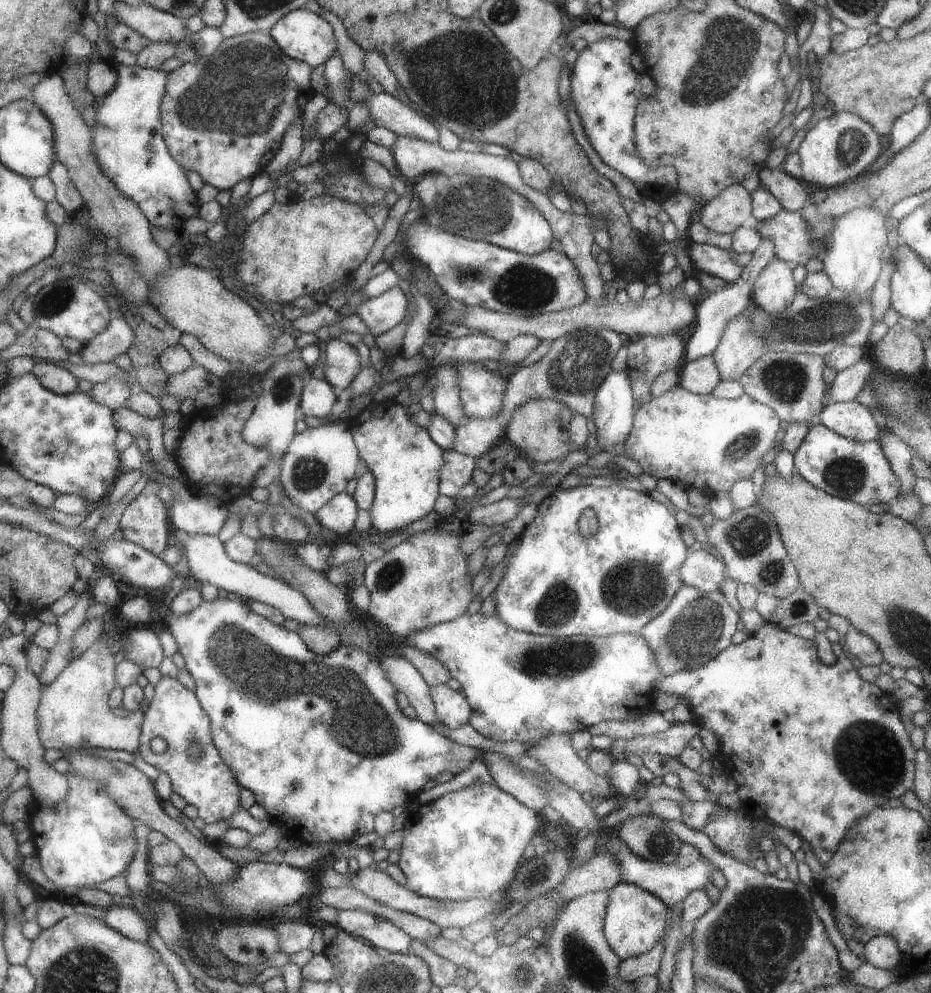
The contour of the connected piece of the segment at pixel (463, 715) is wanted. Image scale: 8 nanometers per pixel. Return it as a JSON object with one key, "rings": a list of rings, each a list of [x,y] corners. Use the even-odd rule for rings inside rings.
{"rings":[[[447,683],[432,687],[437,713],[440,720],[451,728],[460,728],[464,724],[470,724],[475,710],[466,694],[460,690],[454,690]]]}

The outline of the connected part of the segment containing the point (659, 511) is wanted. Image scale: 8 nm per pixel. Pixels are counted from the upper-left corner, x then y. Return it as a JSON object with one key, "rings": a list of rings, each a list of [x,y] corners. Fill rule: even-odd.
{"rings":[[[578,485],[557,490],[551,495],[547,495],[537,507],[536,517],[522,530],[522,533],[518,536],[514,544],[514,549],[507,552],[505,556],[506,566],[504,575],[493,591],[496,606],[495,614],[513,629],[533,635],[554,638],[569,637],[572,635],[607,637],[614,633],[635,633],[643,626],[646,626],[655,616],[658,616],[670,604],[678,589],[683,585],[680,576],[680,567],[690,553],[690,549],[686,547],[686,544],[680,537],[682,526],[676,522],[676,516],[668,503],[658,503],[646,493],[639,493],[626,487],[619,487],[618,485],[612,485],[610,487]],[[586,508],[592,508],[594,510],[598,529],[592,536],[584,537],[578,531],[578,519]]]}

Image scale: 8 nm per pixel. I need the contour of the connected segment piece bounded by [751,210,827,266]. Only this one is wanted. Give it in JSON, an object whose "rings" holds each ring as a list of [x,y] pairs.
{"rings":[[[782,210],[762,222],[751,222],[763,239],[772,241],[775,256],[796,266],[806,264],[811,258],[822,258],[826,250],[821,243],[811,240],[807,223],[799,211]]]}

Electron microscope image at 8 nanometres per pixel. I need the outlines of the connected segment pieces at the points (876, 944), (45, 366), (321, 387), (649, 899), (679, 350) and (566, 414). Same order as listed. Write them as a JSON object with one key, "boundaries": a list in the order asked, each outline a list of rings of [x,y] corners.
{"boundaries":[[[[878,935],[864,945],[864,957],[866,962],[879,969],[892,971],[901,962],[901,952],[896,941],[888,935]]],[[[39,360],[32,372],[45,387],[58,394],[69,395],[80,390],[78,387],[80,386],[80,378],[74,372],[60,368],[54,361]]],[[[311,377],[305,384],[303,397],[300,403],[301,415],[306,417],[330,417],[336,402],[339,390],[329,381]]],[[[620,881],[609,889],[609,903],[606,907],[603,933],[607,944],[618,955],[621,962],[648,952],[660,942],[665,934],[668,910],[668,906],[655,894],[646,892],[634,883]]],[[[676,333],[664,336],[640,335],[631,339],[626,339],[624,345],[628,348],[628,373],[631,380],[631,389],[635,400],[643,405],[652,398],[651,386],[654,379],[667,370],[674,369],[678,366],[678,360],[684,356],[686,348],[687,335]]],[[[534,399],[521,404],[514,412],[507,426],[505,436],[531,462],[552,462],[564,460],[572,451],[568,423],[574,413],[568,406],[552,399]]]]}

